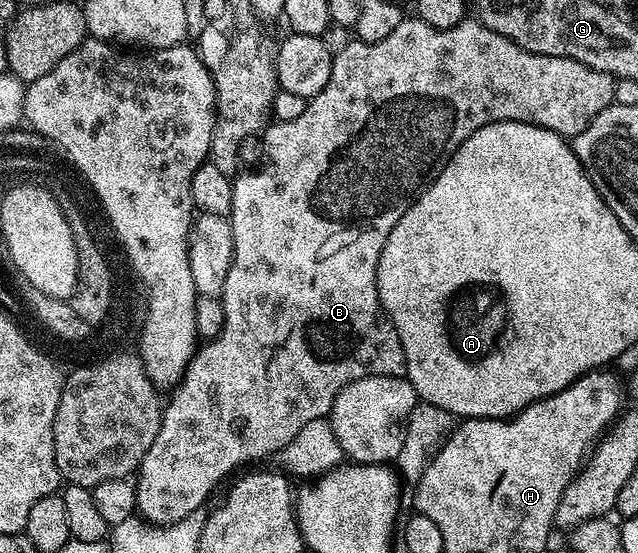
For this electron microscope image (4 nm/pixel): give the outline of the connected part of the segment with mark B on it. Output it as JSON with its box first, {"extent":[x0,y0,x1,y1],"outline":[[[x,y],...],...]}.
{"extent":[135,18,616,526],"outline":[[[405,18],[401,26],[397,26],[389,38],[381,38],[381,42],[370,44],[355,38],[349,46],[345,46],[345,50],[334,53],[329,82],[325,82],[325,90],[308,99],[305,114],[301,114],[301,118],[293,118],[293,122],[280,120],[268,123],[262,133],[267,165],[260,172],[247,172],[244,176],[239,174],[234,177],[233,206],[229,217],[233,226],[233,262],[229,266],[229,278],[225,280],[221,297],[225,326],[220,336],[206,341],[196,351],[183,379],[170,393],[171,401],[168,404],[166,401],[163,424],[157,430],[157,438],[153,438],[153,446],[149,446],[145,458],[140,462],[135,480],[138,515],[151,526],[181,522],[181,518],[204,507],[203,503],[210,498],[211,491],[234,468],[251,464],[254,460],[263,460],[266,456],[274,457],[282,448],[289,446],[297,434],[301,434],[301,426],[327,418],[334,399],[343,387],[367,375],[406,377],[407,363],[403,347],[377,294],[377,262],[389,234],[393,234],[393,226],[401,222],[401,214],[405,214],[405,210],[413,206],[413,202],[435,181],[441,170],[445,170],[449,158],[463,145],[465,138],[472,136],[481,126],[506,120],[529,122],[533,126],[553,130],[564,138],[574,138],[581,134],[581,130],[585,130],[585,126],[589,126],[593,118],[597,118],[597,114],[601,114],[601,110],[615,103],[615,82],[616,77],[601,70],[593,70],[573,58],[533,54],[509,38],[489,30],[475,18],[465,18],[449,30],[437,30],[418,18]]]}

